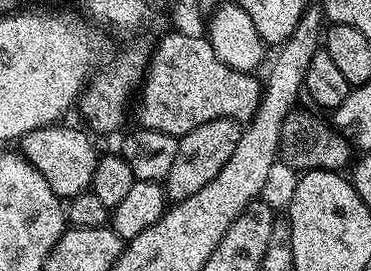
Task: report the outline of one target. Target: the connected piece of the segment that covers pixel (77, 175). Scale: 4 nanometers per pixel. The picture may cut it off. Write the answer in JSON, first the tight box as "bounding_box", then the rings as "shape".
{"bounding_box":[20,125,100,200],"shape":[[[66,125],[36,128],[22,135],[20,139],[20,153],[33,164],[36,172],[40,172],[40,176],[44,176],[44,180],[48,180],[52,192],[56,192],[56,196],[63,200],[72,199],[90,189],[92,174],[96,172],[100,157],[100,150],[94,147],[95,139],[85,129],[77,130],[74,126]]]}

